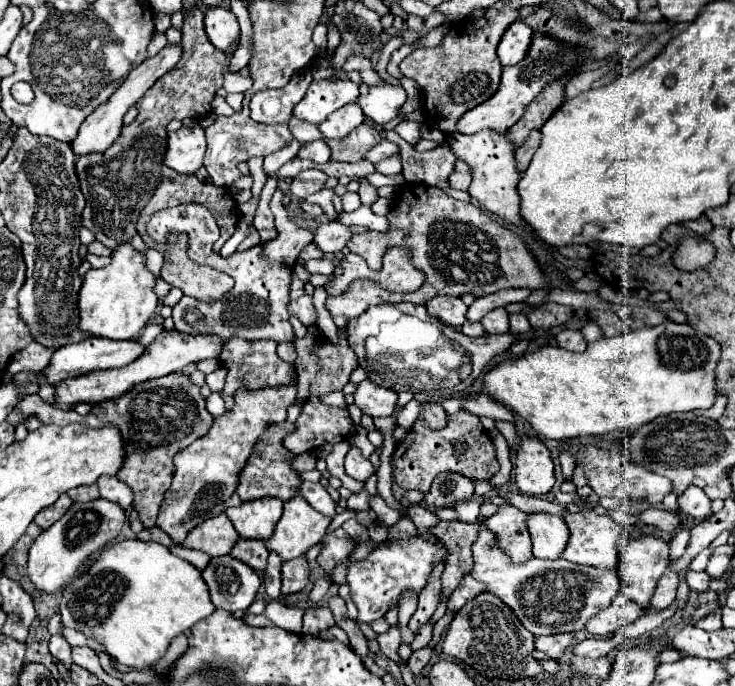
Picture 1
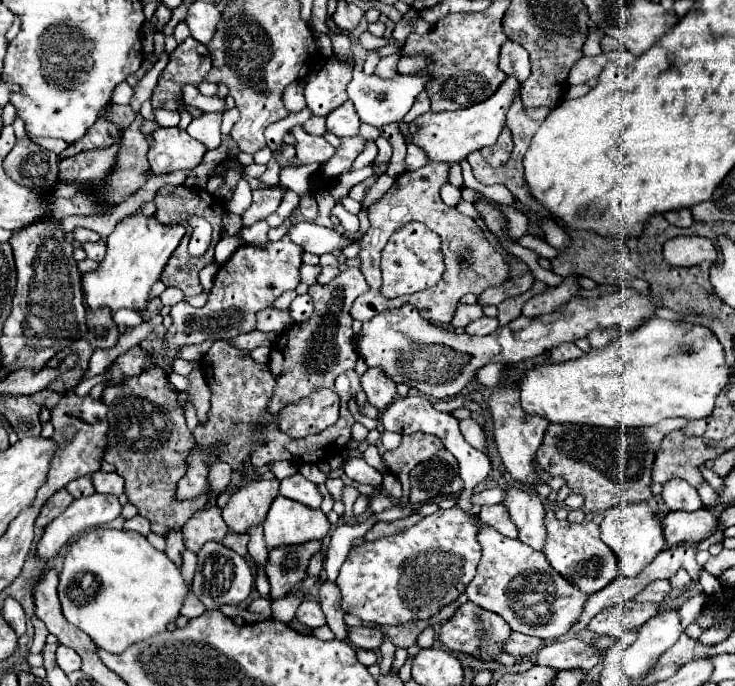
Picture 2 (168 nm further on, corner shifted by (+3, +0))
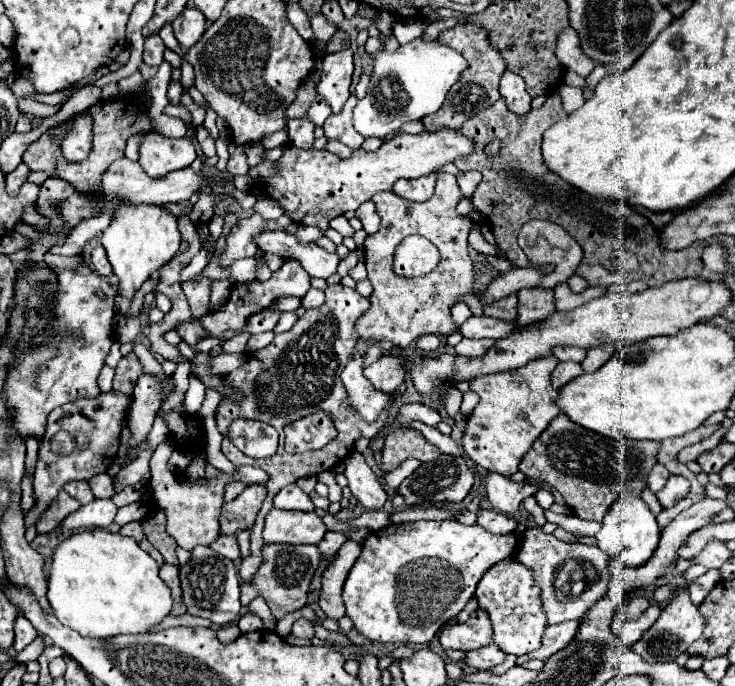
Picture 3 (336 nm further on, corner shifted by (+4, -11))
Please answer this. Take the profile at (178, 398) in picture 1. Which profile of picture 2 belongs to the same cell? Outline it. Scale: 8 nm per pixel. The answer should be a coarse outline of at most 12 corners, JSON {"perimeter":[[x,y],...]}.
{"perimeter":[[154,365],[106,387],[104,461],[156,535],[180,531],[210,491],[178,501],[196,447],[178,391]]}

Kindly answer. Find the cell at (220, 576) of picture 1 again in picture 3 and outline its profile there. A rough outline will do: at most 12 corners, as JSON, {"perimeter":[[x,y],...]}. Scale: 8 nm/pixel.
{"perimeter":[[197,546],[181,566],[189,614],[217,626],[239,616],[233,560]]}

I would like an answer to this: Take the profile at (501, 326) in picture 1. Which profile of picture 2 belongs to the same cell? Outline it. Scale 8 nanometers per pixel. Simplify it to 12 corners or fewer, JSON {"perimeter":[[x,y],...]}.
{"perimeter":[[482,317],[466,327],[468,335],[488,335],[498,327],[496,317]]}

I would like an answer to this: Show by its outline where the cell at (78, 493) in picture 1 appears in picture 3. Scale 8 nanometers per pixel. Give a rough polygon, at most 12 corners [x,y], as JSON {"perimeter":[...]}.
{"perimeter":[[71,482],[65,492],[89,504],[95,498],[87,482]]}

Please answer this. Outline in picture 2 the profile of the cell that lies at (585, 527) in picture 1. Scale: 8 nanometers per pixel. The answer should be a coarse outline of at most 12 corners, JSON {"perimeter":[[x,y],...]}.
{"perimeter":[[544,517],[542,553],[588,595],[620,575],[592,521]]}

